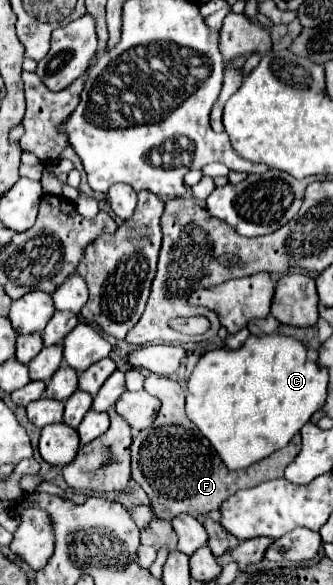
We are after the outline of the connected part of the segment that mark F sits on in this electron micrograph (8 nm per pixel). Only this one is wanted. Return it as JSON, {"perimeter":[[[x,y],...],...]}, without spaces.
{"perimeter":[[[148,374],[144,380],[144,390],[160,398],[162,408],[154,424],[142,430],[132,440],[132,478],[144,488],[160,518],[172,520],[178,514],[200,516],[218,510],[220,504],[234,492],[242,488],[254,488],[266,480],[282,478],[284,468],[300,452],[300,434],[296,434],[296,438],[292,438],[292,442],[284,450],[278,450],[276,454],[256,462],[254,466],[230,472],[220,456],[208,448],[210,442],[188,420],[184,412],[184,390],[176,380]]]}

